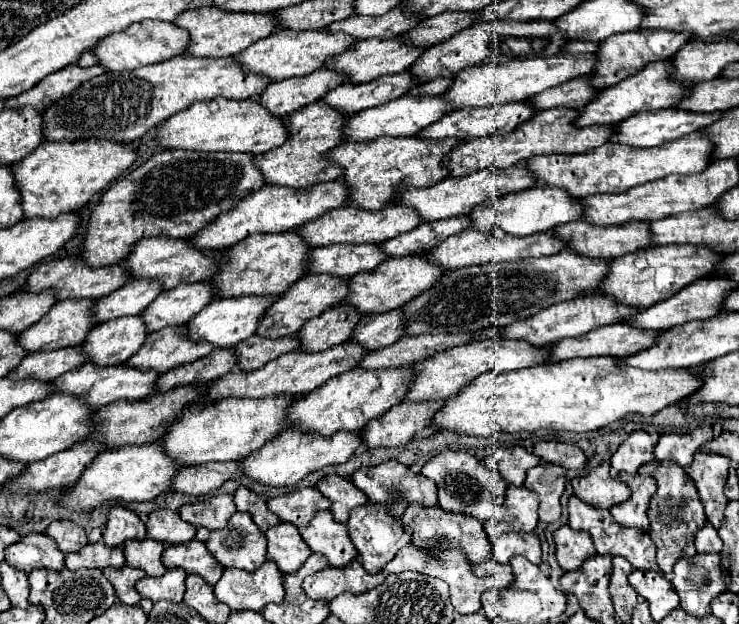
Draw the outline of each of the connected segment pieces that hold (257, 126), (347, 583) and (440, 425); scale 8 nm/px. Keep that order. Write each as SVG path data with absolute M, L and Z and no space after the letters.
M215 99L193 103L191 107L171 115L157 127L157 139L161 149L183 149L199 153L265 153L283 145L283 141L287 139L287 129L279 117L273 117L253 99Z
M353 561L351 565L343 567L343 569L335 569L335 567L325 567L319 573L311 575L305 579L303 589L305 593L315 599L315 601L333 601L337 595L341 593L365 593L375 589L381 581L385 579L383 573L377 575L369 575L363 565L359 565L359 561Z
M615 357L567 359L555 365L535 365L515 373L483 373L469 381L435 413L431 427L457 435L489 437L497 431L571 431L587 433L629 413L653 415L699 389L699 379L687 369L641 371L617 365Z

